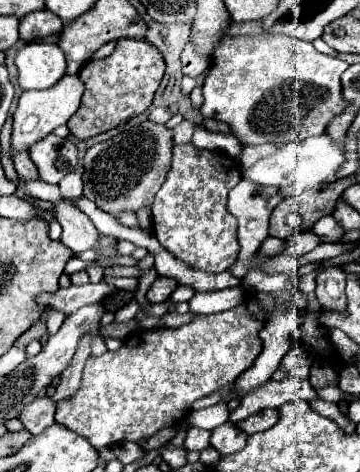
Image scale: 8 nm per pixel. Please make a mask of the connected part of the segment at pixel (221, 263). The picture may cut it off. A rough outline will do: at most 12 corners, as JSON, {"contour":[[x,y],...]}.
{"contour":[[173,146],[153,234],[191,268],[239,254],[239,160]]}

